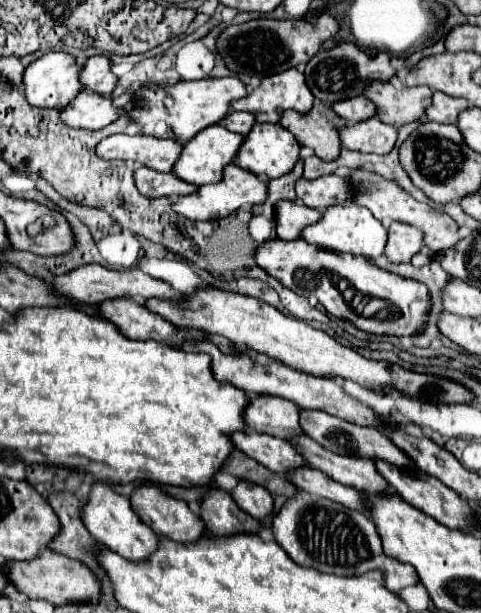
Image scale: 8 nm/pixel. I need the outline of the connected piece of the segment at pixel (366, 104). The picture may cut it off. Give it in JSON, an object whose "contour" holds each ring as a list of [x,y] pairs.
{"contour":[[[365,96],[349,98],[345,102],[335,102],[331,108],[343,120],[347,120],[347,124],[357,124],[361,120],[367,120],[367,118],[373,118],[375,116],[375,104],[369,98],[365,98]]]}

